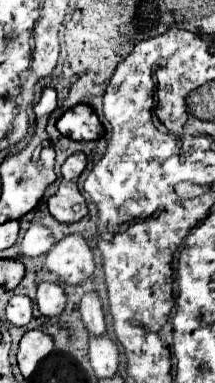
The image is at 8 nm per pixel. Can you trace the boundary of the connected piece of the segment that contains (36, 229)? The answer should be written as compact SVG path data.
M32 224L22 238L22 254L24 256L40 256L46 254L54 246L54 234L50 228L42 224Z

